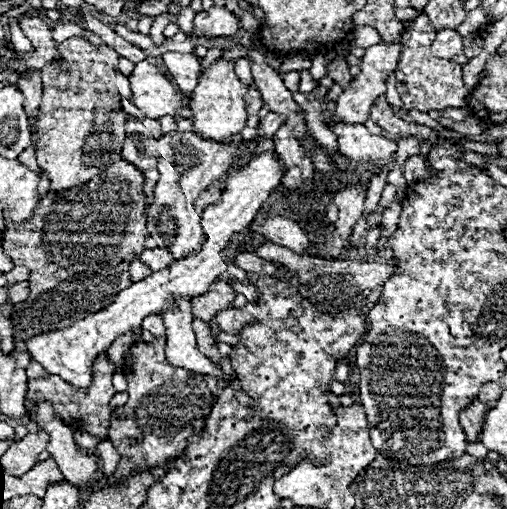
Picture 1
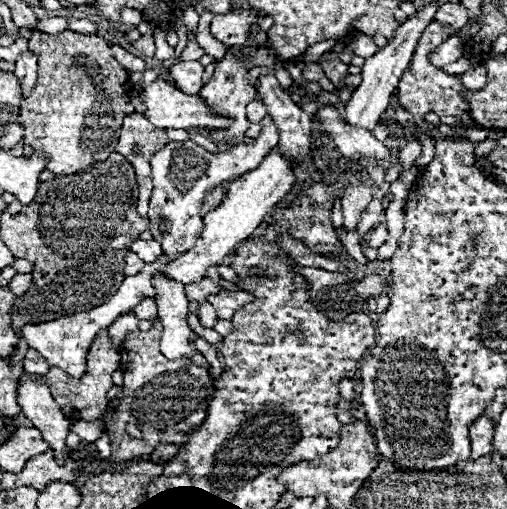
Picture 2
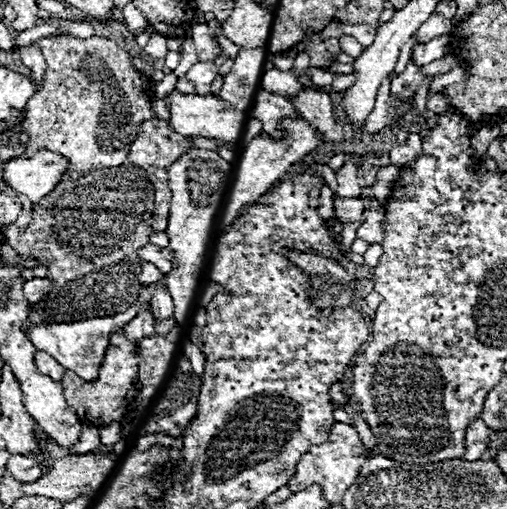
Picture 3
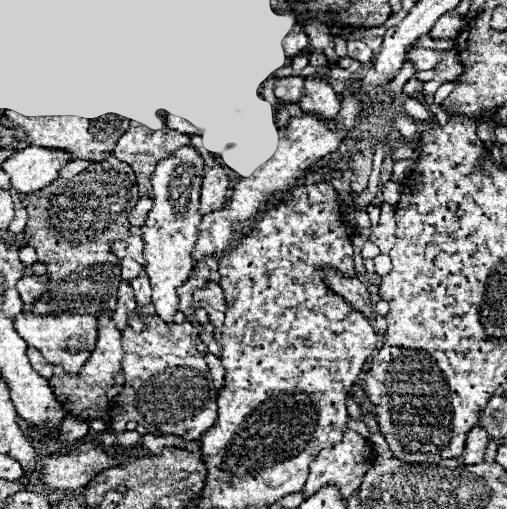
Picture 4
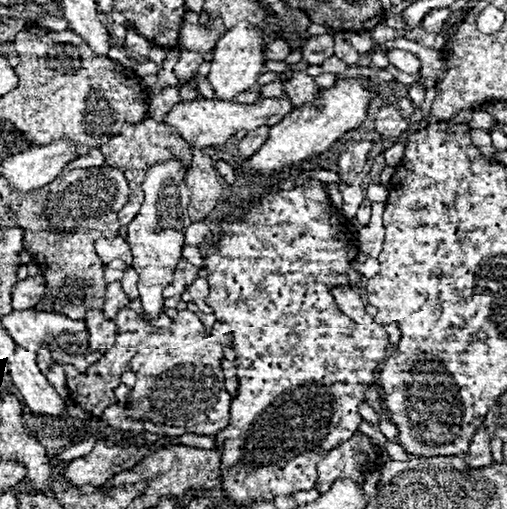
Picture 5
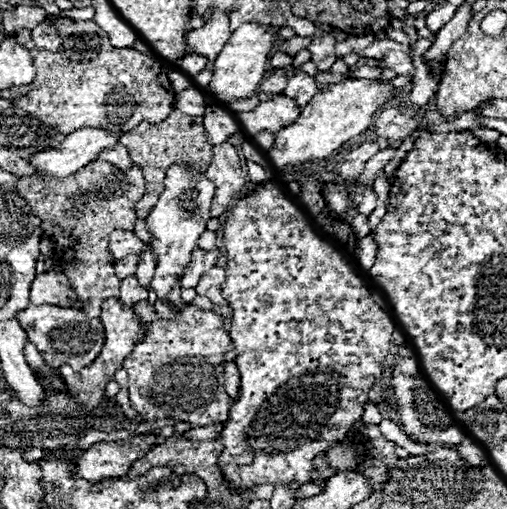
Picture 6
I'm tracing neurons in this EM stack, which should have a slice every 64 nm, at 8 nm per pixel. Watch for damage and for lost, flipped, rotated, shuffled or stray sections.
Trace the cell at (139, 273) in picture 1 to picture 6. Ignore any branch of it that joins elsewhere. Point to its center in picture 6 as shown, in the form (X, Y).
(125, 268)

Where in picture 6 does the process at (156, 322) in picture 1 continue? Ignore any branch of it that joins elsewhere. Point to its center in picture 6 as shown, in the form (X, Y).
(147, 265)

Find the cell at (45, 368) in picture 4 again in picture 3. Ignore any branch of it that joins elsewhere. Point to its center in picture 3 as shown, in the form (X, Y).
(48, 366)

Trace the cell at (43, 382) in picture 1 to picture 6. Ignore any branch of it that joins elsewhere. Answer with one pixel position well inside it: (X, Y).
(123, 332)

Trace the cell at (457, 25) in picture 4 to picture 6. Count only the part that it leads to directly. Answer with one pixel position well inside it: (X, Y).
(444, 12)

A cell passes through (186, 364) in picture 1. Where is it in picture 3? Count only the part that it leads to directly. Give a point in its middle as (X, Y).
(199, 181)

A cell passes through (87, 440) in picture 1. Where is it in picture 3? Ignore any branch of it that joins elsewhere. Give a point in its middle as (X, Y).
(110, 435)

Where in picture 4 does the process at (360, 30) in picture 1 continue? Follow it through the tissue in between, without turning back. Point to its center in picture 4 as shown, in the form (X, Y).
(360, 51)

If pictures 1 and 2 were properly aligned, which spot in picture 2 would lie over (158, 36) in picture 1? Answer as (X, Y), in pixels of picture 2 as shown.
(162, 45)

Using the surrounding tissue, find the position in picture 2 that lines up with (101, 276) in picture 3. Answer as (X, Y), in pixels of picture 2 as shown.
(88, 271)

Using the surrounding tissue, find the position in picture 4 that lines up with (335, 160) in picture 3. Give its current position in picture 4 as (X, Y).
(348, 165)

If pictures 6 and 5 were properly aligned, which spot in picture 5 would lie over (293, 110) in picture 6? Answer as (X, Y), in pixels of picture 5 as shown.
(292, 103)

